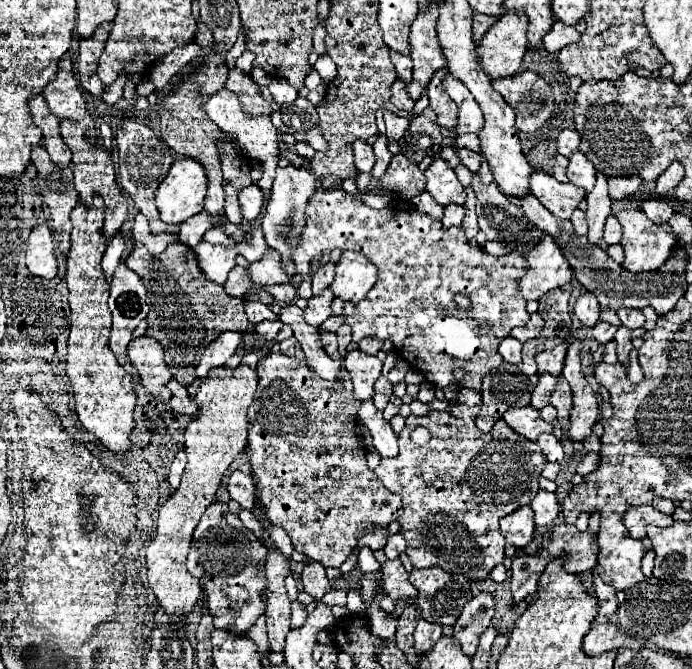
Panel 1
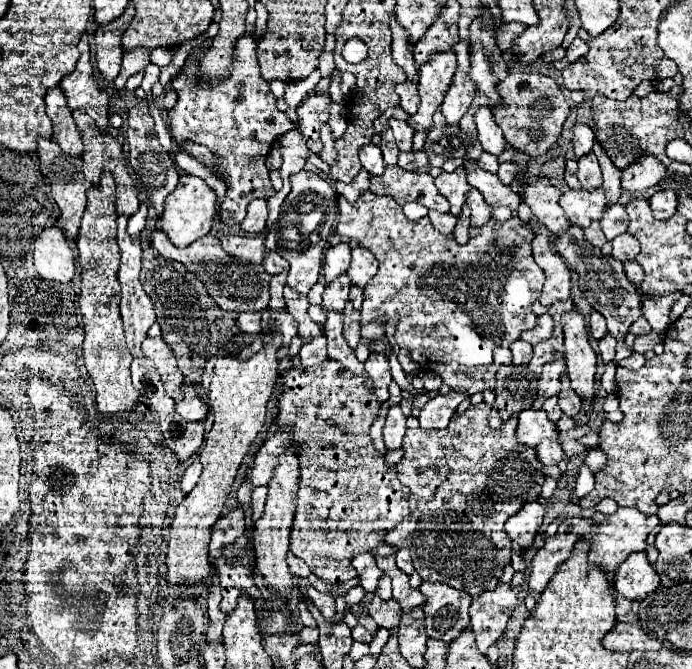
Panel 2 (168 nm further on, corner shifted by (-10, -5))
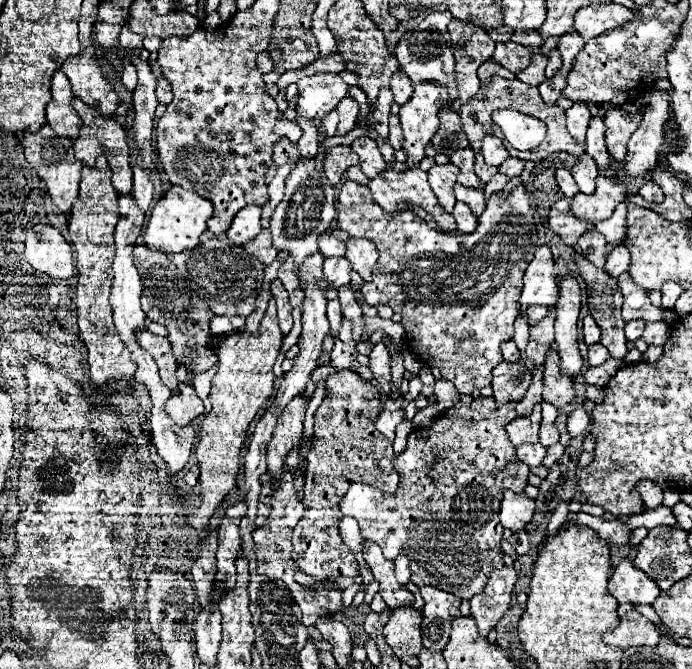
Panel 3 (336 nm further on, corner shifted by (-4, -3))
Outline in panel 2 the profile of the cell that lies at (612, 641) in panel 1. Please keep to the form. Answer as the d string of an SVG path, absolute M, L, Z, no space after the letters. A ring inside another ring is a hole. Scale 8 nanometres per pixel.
M616 623L616 627L602 639L602 645L608 651L658 651L662 649L662 641L650 639L648 633L640 625Z

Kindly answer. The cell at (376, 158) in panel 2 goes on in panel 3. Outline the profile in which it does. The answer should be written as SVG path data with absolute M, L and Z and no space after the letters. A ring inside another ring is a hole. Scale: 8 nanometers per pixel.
M368 135L358 137L358 139L352 143L352 151L358 155L360 167L362 167L362 171L364 171L366 177L374 177L376 173L384 171L386 161L382 159L382 155L380 155L380 151L378 151L376 141L370 139Z

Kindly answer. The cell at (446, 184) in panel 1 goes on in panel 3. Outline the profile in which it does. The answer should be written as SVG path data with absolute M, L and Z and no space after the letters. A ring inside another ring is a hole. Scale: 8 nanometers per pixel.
M452 163L448 165L434 165L430 171L428 171L428 183L432 187L432 191L436 193L440 205L450 213L454 209L454 203L456 203L456 197L454 197L454 183L456 183L456 177L458 177L460 169Z

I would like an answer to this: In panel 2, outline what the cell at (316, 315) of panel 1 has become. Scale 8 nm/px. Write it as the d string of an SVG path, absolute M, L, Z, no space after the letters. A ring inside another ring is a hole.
M340 273L332 283L326 285L324 291L324 309L326 311L342 311L348 301L348 291L352 287L352 281L346 273Z

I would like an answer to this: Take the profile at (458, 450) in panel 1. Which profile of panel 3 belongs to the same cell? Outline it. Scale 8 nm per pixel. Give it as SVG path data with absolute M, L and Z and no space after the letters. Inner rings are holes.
M476 397L470 405L458 403L450 407L430 427L414 429L408 435L406 449L394 457L394 469L400 475L400 485L394 495L386 495L363 483L352 483L340 501L340 511L360 523L362 537L378 543L386 559L406 555L410 559L414 585L432 585L460 599L472 599L484 589L490 573L504 565L500 543L502 525L498 521L502 491L510 489L514 493L524 493L528 485L530 467L516 457L516 449L506 435L506 425L514 417L514 403L496 407L494 397Z

